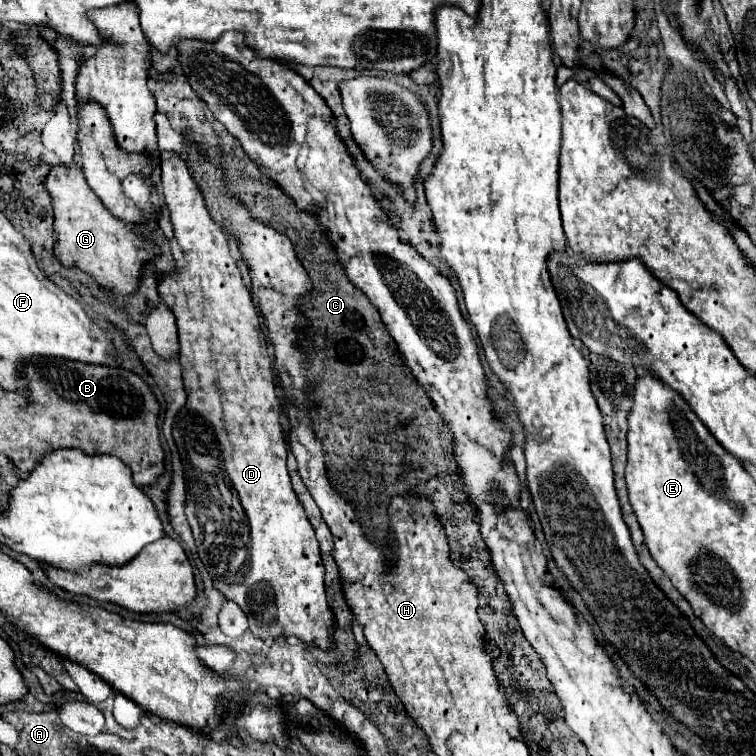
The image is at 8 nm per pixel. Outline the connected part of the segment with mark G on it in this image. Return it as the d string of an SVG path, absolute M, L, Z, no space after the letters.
M79 164L71 168L63 168L63 166L53 168L51 174L45 178L45 188L51 194L53 210L55 210L57 260L65 268L79 268L81 272L93 276L95 282L101 288L105 288L109 294L115 296L135 294L139 290L143 266L161 254L157 246L153 246L149 240L143 240L139 236L139 232L149 232L153 224L149 222L143 226L133 226L111 216L111 212L103 208L95 192L91 192Z

